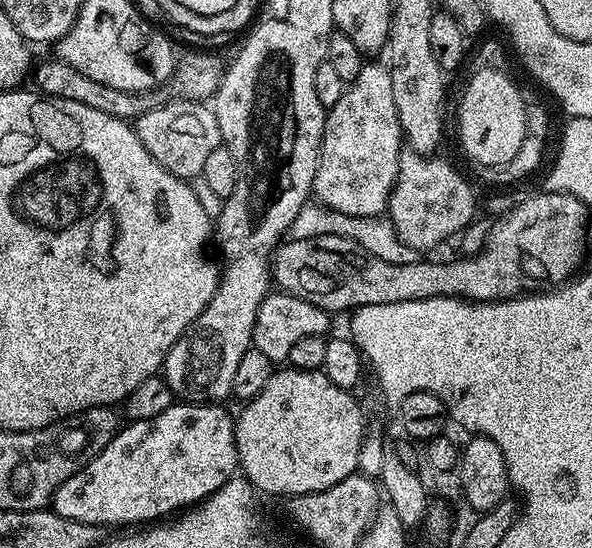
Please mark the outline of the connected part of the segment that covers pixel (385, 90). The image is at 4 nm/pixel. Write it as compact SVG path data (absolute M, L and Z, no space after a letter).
M363 64L360 75L349 82L340 95L340 103L330 108L326 115L322 146L318 152L318 170L312 197L319 205L335 209L349 217L382 217L390 204L390 192L398 182L398 164L402 162L404 138L398 122L396 99L392 95L392 75L385 64Z

